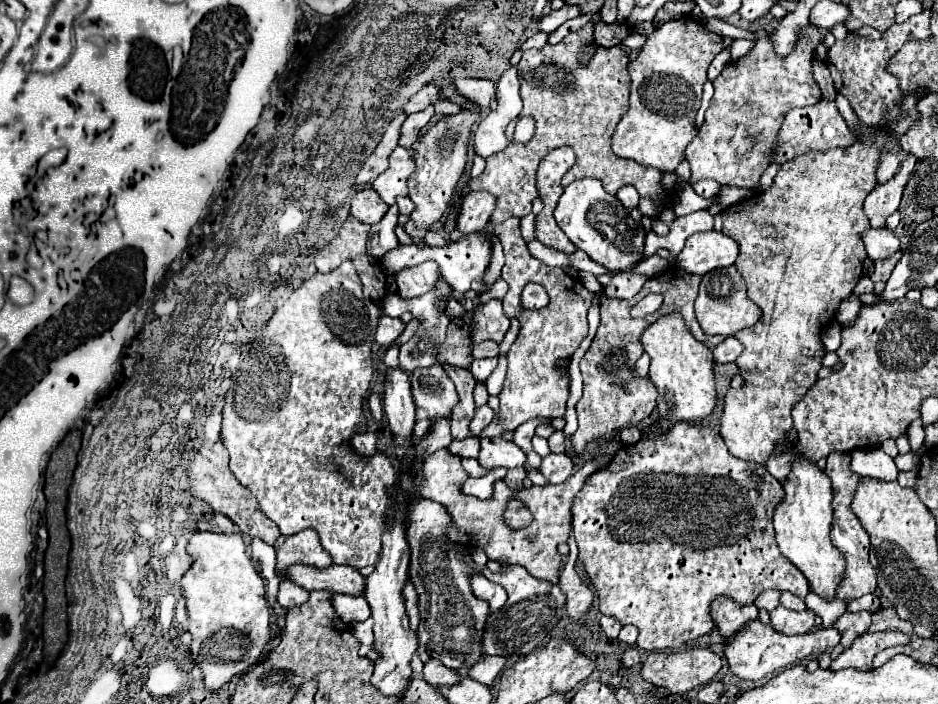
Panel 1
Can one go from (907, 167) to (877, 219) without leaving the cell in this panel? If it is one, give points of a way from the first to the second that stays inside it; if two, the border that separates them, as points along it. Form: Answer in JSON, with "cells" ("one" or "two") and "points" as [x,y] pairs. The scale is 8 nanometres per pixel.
{"cells":"one","points":[[894,193],[884,210]]}

